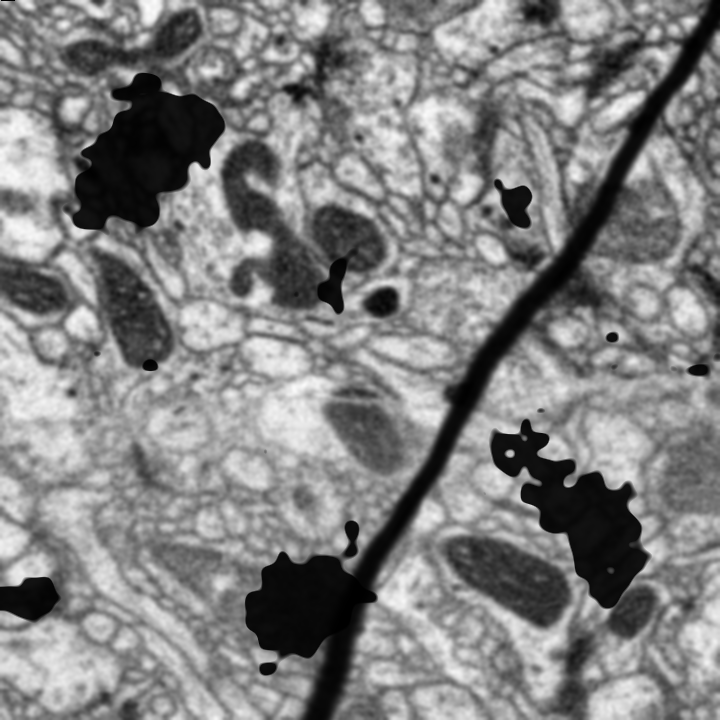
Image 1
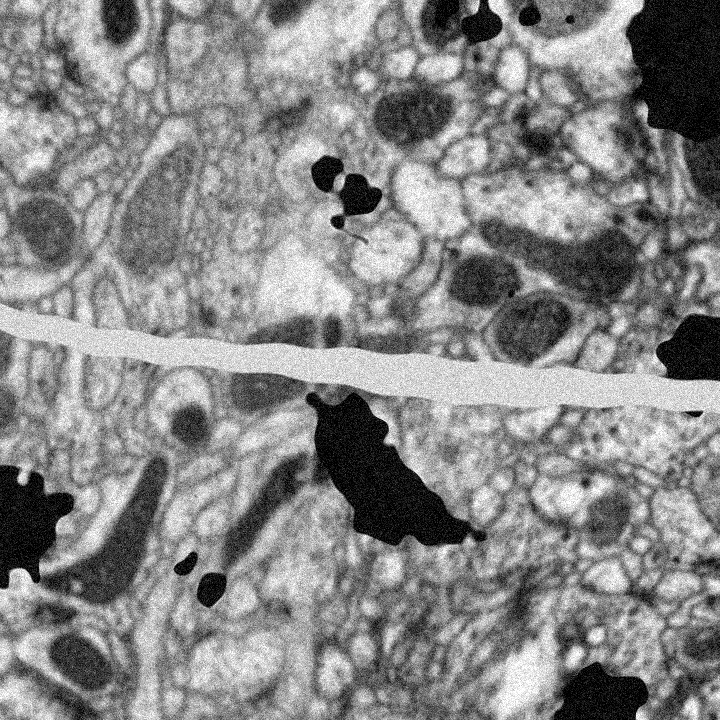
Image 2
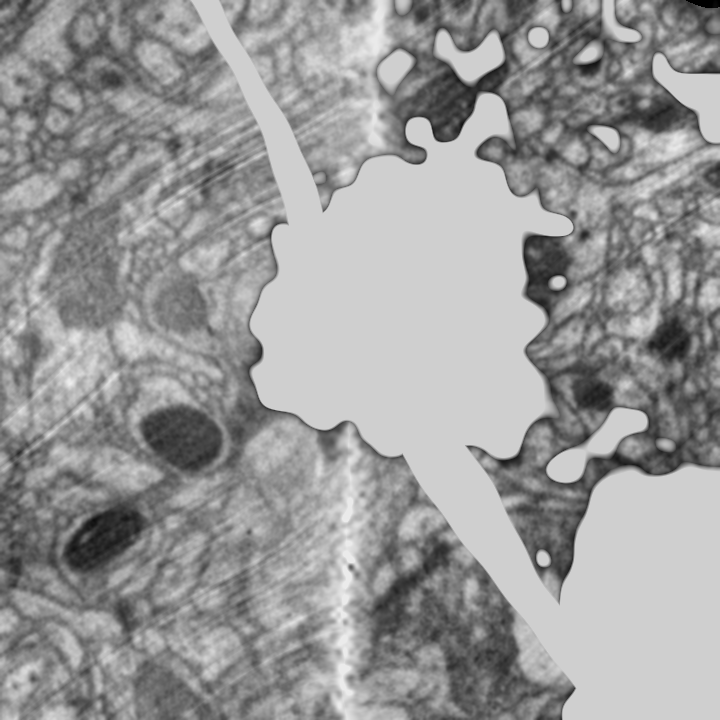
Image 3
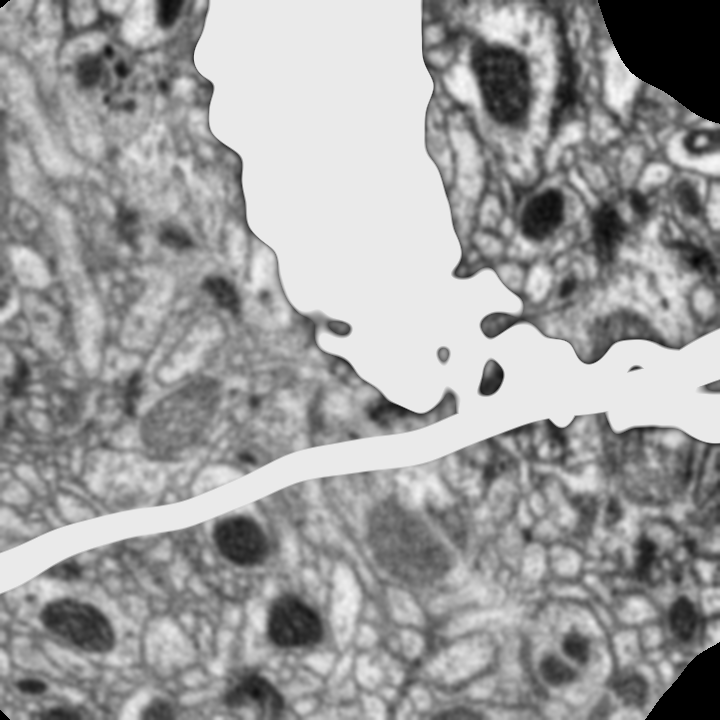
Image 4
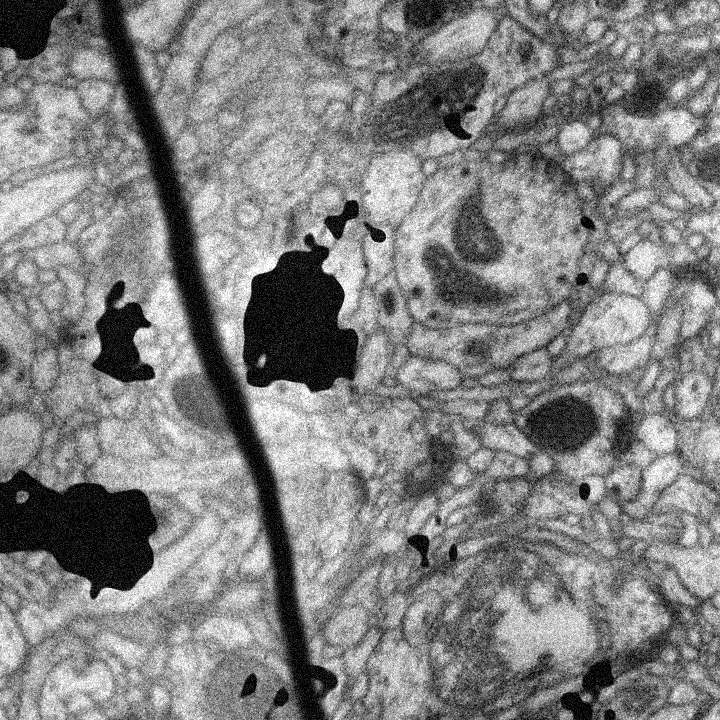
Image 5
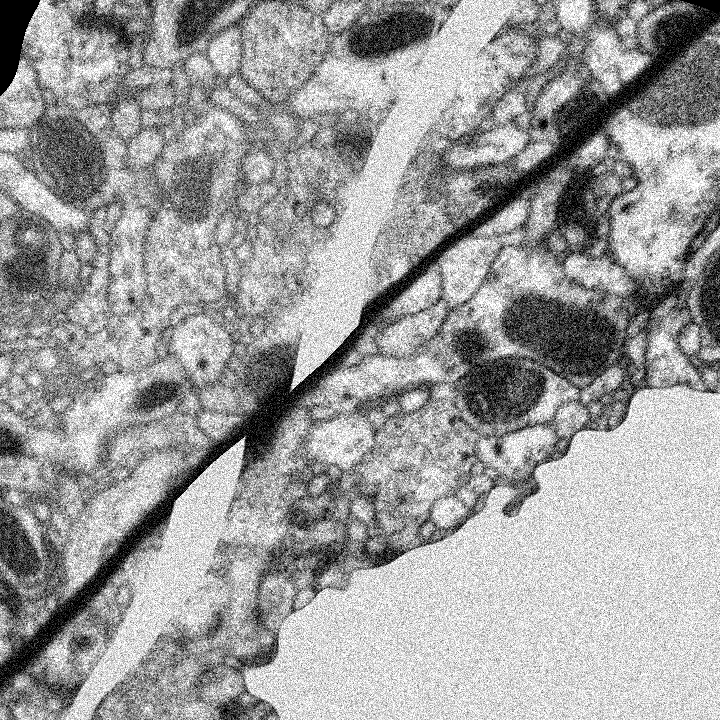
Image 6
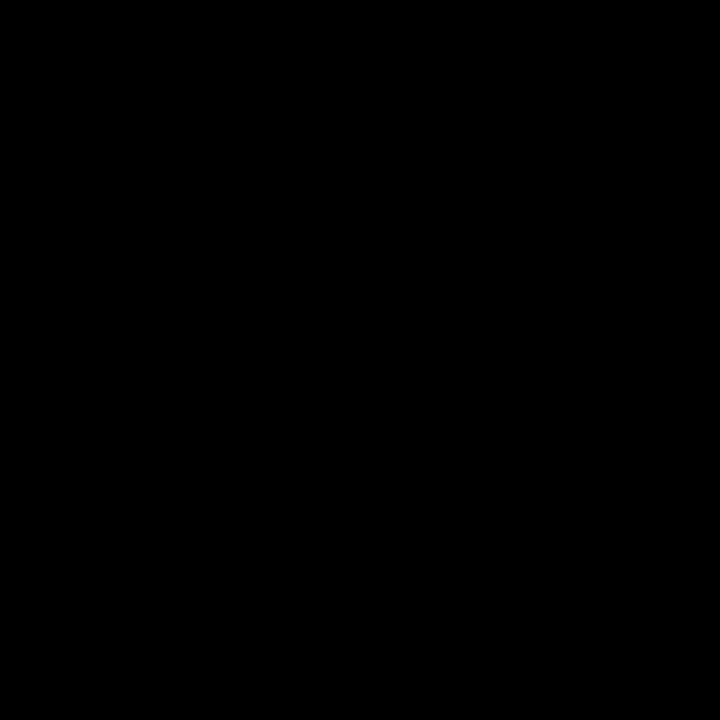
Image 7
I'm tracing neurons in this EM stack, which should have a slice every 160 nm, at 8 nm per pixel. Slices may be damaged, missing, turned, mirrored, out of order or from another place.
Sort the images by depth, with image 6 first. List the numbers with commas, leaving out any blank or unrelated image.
6, 2, 1, 3, 5, 4

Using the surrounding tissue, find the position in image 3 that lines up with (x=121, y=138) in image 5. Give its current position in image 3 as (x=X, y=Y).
(x=75, y=154)

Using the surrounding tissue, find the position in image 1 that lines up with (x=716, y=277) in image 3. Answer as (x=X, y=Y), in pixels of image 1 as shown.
(x=288, y=18)

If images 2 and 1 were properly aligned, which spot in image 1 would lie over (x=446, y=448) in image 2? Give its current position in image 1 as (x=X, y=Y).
(x=459, y=298)

